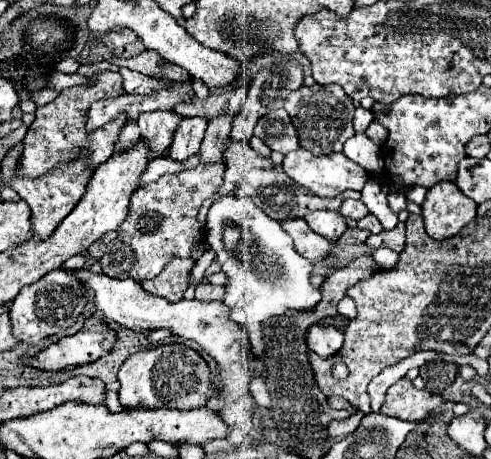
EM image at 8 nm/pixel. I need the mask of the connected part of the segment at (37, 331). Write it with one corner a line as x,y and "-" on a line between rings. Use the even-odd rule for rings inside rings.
58,268
46,278
34,282
34,286
26,286
26,290
20,290
18,298
12,300
10,306
10,324
12,324
12,334
22,342
22,344
38,344
44,338
58,334
66,328
70,328
76,318
82,314
84,306
88,302
88,294
82,288
82,284
66,274
66,270

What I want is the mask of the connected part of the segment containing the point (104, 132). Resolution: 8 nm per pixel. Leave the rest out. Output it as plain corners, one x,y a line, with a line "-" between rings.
98,72
90,76
90,84
84,86
74,86
66,92
62,92
54,102
42,106
36,110
36,120
30,124
28,134
24,136
24,152
18,160
18,176
42,176
54,168
58,168
60,164
66,162
74,162
78,158
86,158
86,164
96,170
100,164
104,164
118,142
118,134
124,128
126,118
124,114
120,114
114,118
114,122
108,122
106,126
88,132
86,130
86,112
90,108
90,104
98,102
100,98
114,98
114,96
122,96
126,94
122,88
122,76
118,72

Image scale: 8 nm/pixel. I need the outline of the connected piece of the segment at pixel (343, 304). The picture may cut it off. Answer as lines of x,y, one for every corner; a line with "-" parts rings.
346,296
338,303
338,312
346,316
349,320
357,316
357,310
354,301

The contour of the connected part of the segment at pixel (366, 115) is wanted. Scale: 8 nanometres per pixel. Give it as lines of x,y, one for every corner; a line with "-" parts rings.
356,108
354,130
356,130
356,132
364,132
370,122
372,122
372,112
370,112
370,110
364,110
364,108

